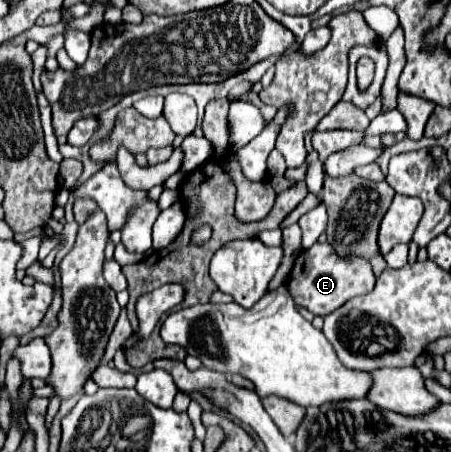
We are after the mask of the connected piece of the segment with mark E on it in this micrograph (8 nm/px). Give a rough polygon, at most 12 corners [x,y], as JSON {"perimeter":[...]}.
{"perimeter":[[328,243],[298,253],[284,285],[296,307],[326,317],[374,289],[364,259]]}

